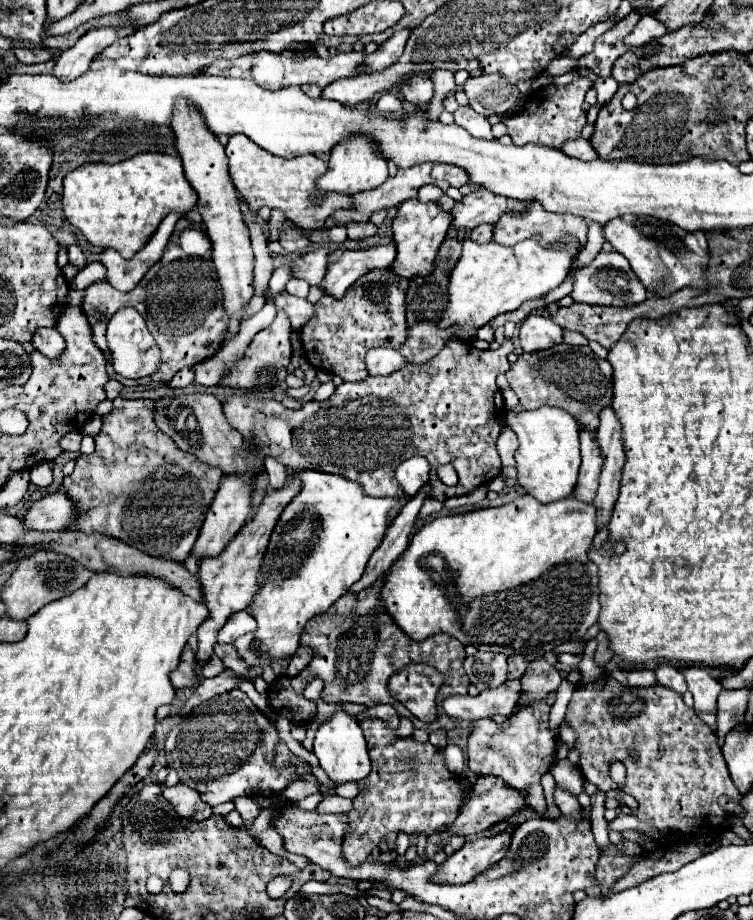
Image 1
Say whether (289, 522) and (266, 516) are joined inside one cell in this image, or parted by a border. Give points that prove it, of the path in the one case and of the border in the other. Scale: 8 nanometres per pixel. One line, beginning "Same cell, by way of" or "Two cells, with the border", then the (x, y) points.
Two cells, with the border (255, 596), (261, 585), (258, 577), (264, 564), (264, 557), (271, 534), (283, 510), (302, 488), (301, 480), (294, 474)

